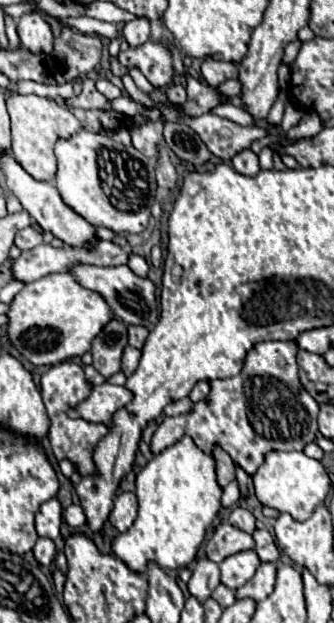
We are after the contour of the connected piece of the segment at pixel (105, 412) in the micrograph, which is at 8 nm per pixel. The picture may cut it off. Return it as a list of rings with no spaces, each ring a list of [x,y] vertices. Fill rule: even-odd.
[[[103,383],[99,387],[93,387],[89,397],[77,407],[69,409],[71,419],[85,419],[89,423],[103,423],[109,425],[111,417],[117,409],[125,407],[133,399],[133,393],[121,385],[111,385]]]

